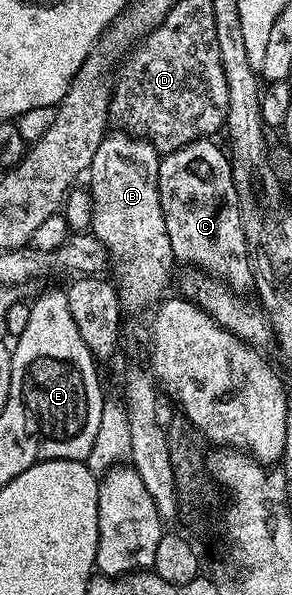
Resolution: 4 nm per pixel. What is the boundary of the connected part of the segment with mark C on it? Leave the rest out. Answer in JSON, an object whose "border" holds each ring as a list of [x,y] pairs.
{"border":[[[213,138],[192,140],[187,146],[160,157],[159,202],[174,261],[198,264],[204,275],[220,280],[234,293],[245,294],[241,292],[249,292],[254,285],[241,221],[241,202],[232,180],[230,153],[215,141]]]}

